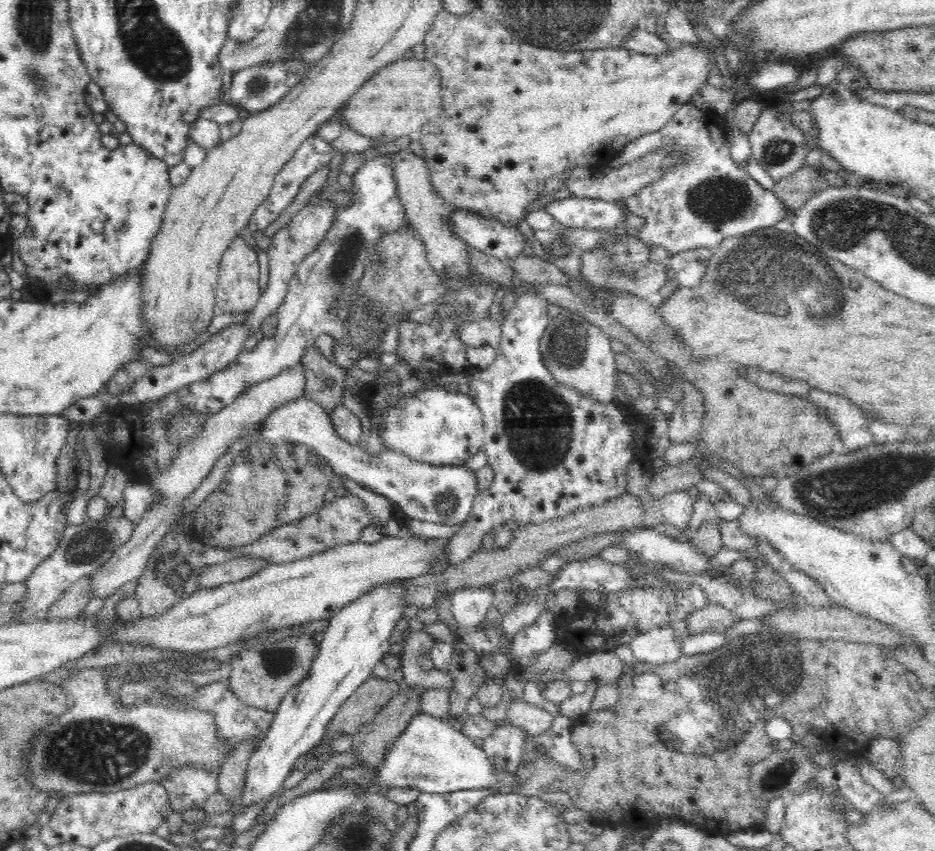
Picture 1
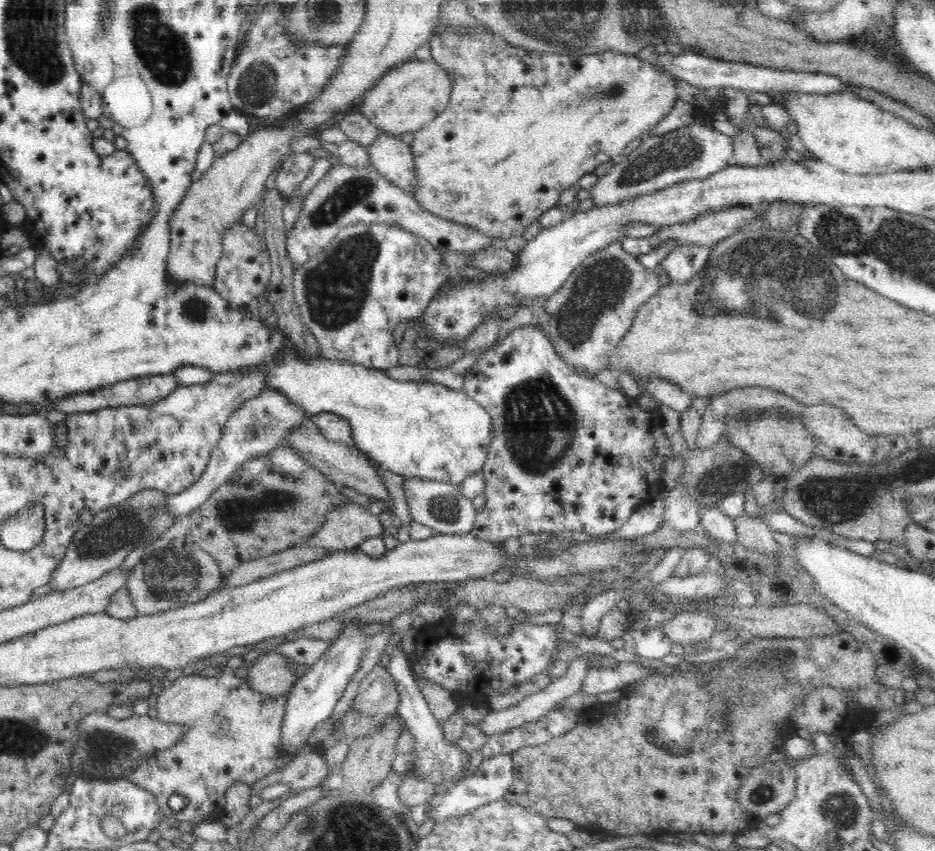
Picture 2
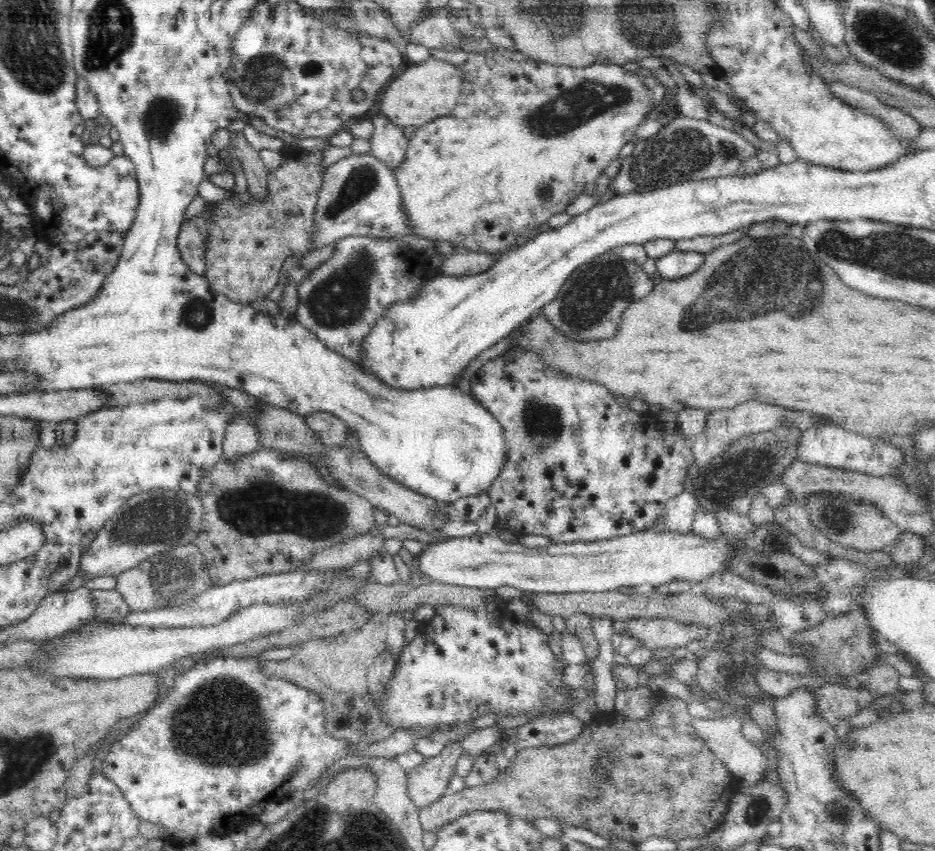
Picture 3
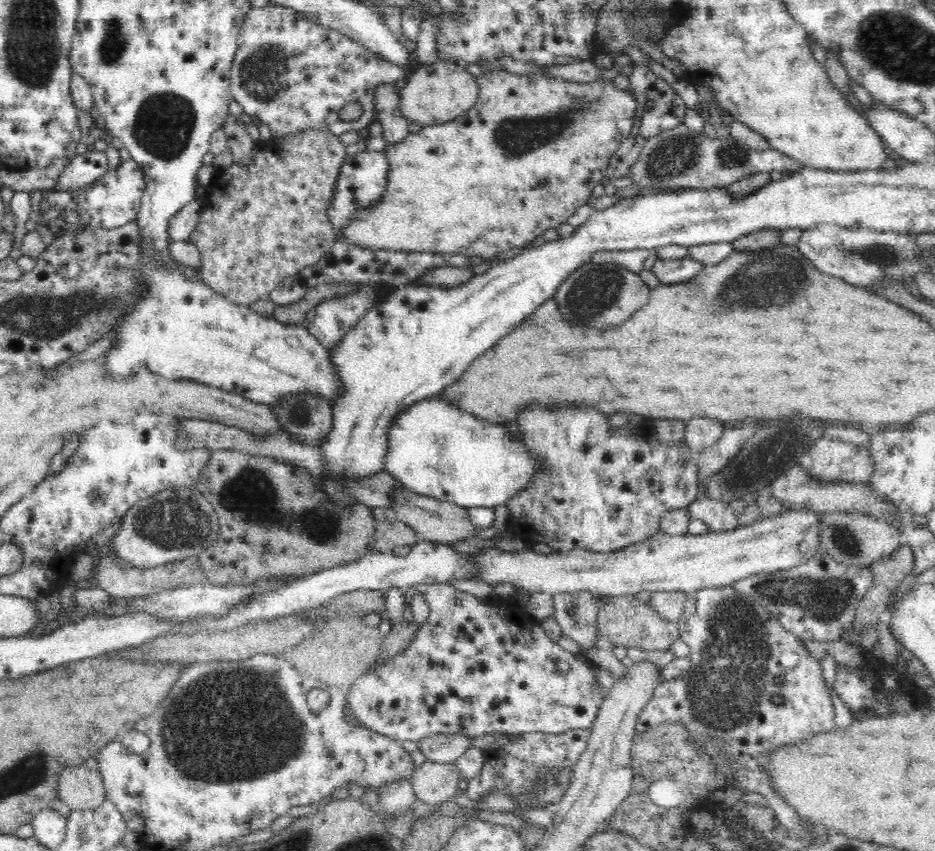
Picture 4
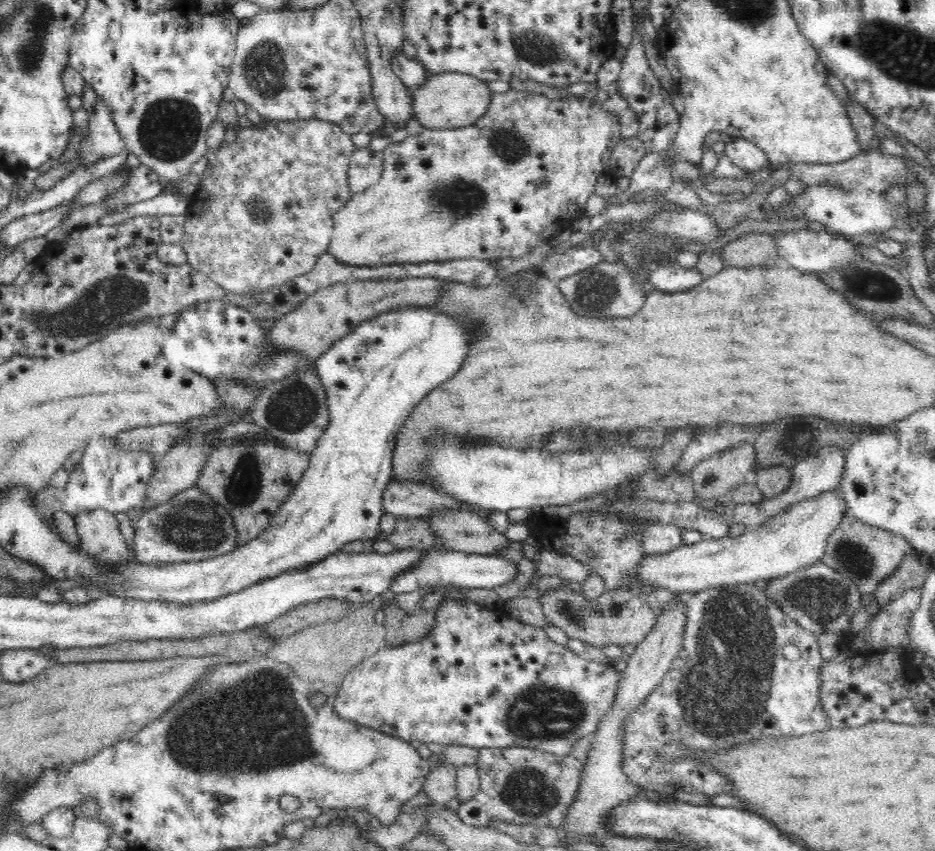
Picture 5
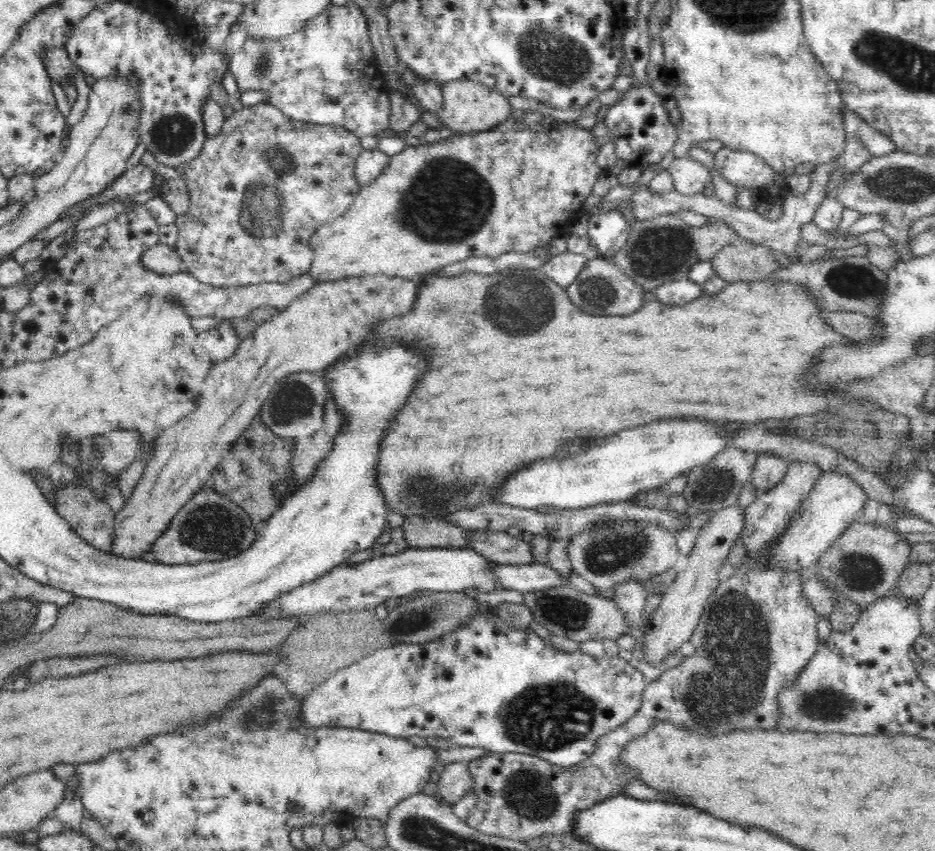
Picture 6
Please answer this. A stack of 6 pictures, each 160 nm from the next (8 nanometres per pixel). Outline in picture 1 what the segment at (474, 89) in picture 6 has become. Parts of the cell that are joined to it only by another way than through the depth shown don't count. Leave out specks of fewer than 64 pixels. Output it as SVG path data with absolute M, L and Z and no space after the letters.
M409 55L377 70L348 99L337 119L350 126L349 130L374 141L388 143L416 135L420 128L440 117L443 110L441 83L436 66L426 58L416 59Z

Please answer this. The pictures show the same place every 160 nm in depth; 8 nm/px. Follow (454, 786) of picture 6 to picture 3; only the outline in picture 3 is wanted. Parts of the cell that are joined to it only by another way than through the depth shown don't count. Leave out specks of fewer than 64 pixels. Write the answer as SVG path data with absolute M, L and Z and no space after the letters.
M452 742L452 744L448 744L447 747L444 747L440 754L428 757L428 760L426 760L424 764L417 766L407 773L407 791L416 806L420 808L428 806L449 792L448 787L450 785L448 785L448 782L450 782L451 776L454 773L456 774L456 761L463 753L462 742Z

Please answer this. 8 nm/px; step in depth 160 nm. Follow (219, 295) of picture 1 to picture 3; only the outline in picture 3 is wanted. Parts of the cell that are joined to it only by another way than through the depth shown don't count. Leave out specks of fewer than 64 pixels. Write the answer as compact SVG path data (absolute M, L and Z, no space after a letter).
M288 150L284 164L282 164L277 170L269 172L268 176L268 196L264 198L264 202L260 202L253 198L250 203L242 203L238 200L236 193L232 192L232 195L235 196L235 200L231 201L230 199L224 199L223 201L217 202L215 204L214 210L212 210L212 220L206 228L206 235L208 235L207 241L207 257L206 257L206 272L203 275L206 279L210 281L212 288L225 294L230 300L238 303L244 303L245 305L250 305L251 302L257 299L265 299L265 295L270 292L278 282L278 276L280 276L280 268L286 258L291 256L304 257L308 253L316 250L312 247L312 236L311 234L315 231L315 206L318 198L318 189L322 186L322 176L326 172L326 167L322 167L324 153L316 152L301 152Z

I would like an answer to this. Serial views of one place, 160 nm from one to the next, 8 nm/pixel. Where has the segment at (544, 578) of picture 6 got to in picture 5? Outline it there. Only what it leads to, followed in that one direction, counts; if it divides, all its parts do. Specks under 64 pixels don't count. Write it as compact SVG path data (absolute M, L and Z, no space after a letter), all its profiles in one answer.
M441 546L427 549L421 561L402 571L392 579L390 590L394 594L413 592L420 588L440 587L466 587L493 589L495 586L506 585L514 580L517 571L517 563L496 555L481 555L456 552L450 549L442 549Z

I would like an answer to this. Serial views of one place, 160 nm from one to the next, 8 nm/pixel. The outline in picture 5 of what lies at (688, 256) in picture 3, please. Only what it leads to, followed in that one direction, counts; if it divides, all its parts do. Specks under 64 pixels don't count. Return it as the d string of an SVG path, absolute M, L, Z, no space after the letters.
M676 262L650 269L649 280L658 291L677 293L696 286L703 279L698 269L684 268Z

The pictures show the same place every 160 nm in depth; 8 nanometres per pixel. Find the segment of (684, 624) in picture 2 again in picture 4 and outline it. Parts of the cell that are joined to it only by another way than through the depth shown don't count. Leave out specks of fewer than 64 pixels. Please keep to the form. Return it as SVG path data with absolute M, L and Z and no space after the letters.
M634 595L606 597L599 606L597 626L600 638L607 638L614 645L625 646L626 649L669 650L680 638L679 625L676 621L661 618L649 602L637 600Z

